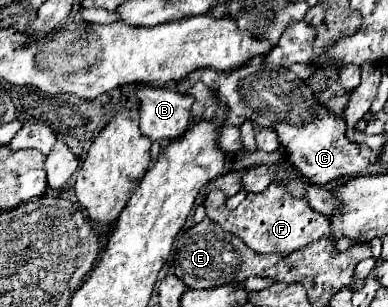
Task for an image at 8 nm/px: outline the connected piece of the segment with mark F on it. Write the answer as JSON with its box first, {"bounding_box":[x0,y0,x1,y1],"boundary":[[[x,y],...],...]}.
{"bounding_box":[204,182,332,254],"boundary":[[[272,182],[260,194],[250,192],[246,200],[240,202],[240,206],[234,210],[226,208],[226,200],[228,196],[222,190],[212,190],[204,200],[208,218],[212,218],[212,222],[222,226],[226,232],[240,236],[244,242],[248,238],[246,244],[260,254],[272,254],[276,250],[280,250],[282,254],[290,254],[322,236],[332,238],[328,216],[312,210],[306,198],[294,198],[284,184]]]}

